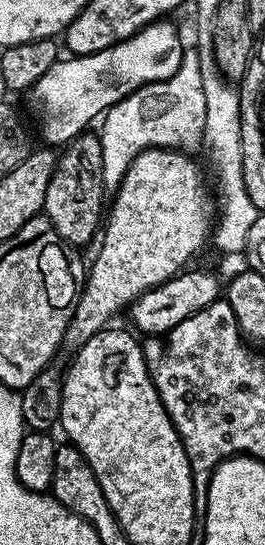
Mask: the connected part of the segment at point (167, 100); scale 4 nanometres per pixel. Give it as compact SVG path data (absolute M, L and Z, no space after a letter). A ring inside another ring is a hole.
M196 48L182 52L180 67L174 78L137 89L106 110L102 123L99 136L103 147L103 179L107 189L115 189L120 185L131 163L145 149L199 149L205 133L206 99Z

